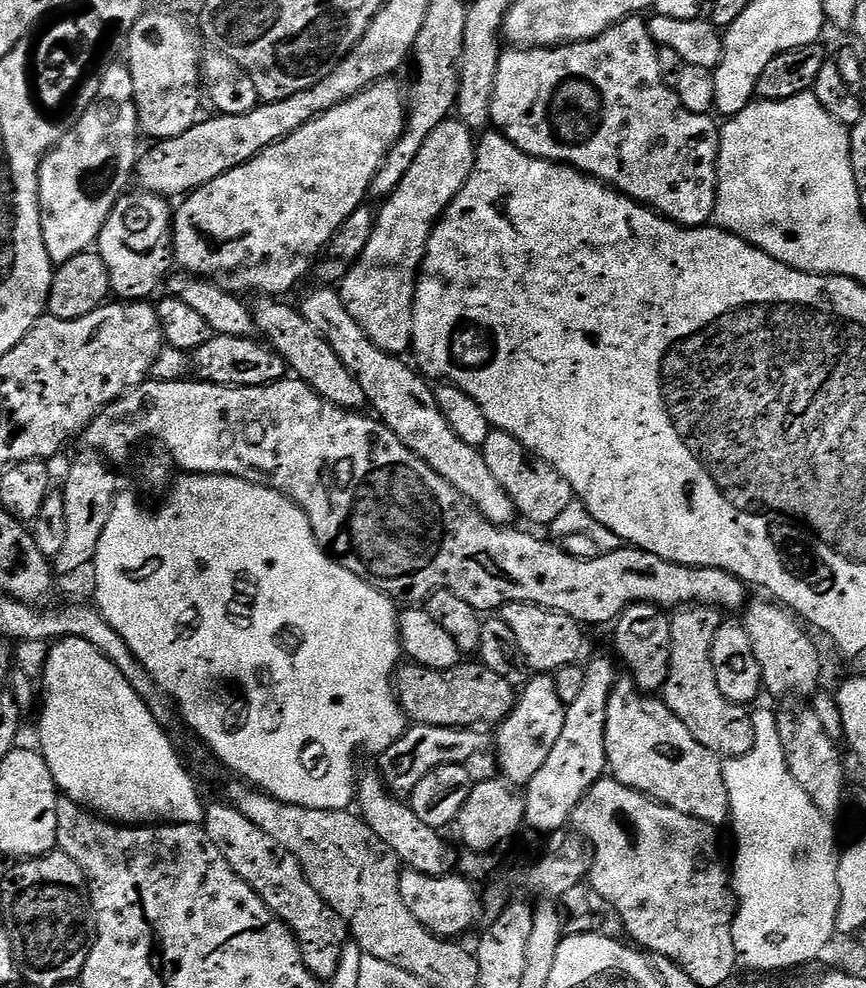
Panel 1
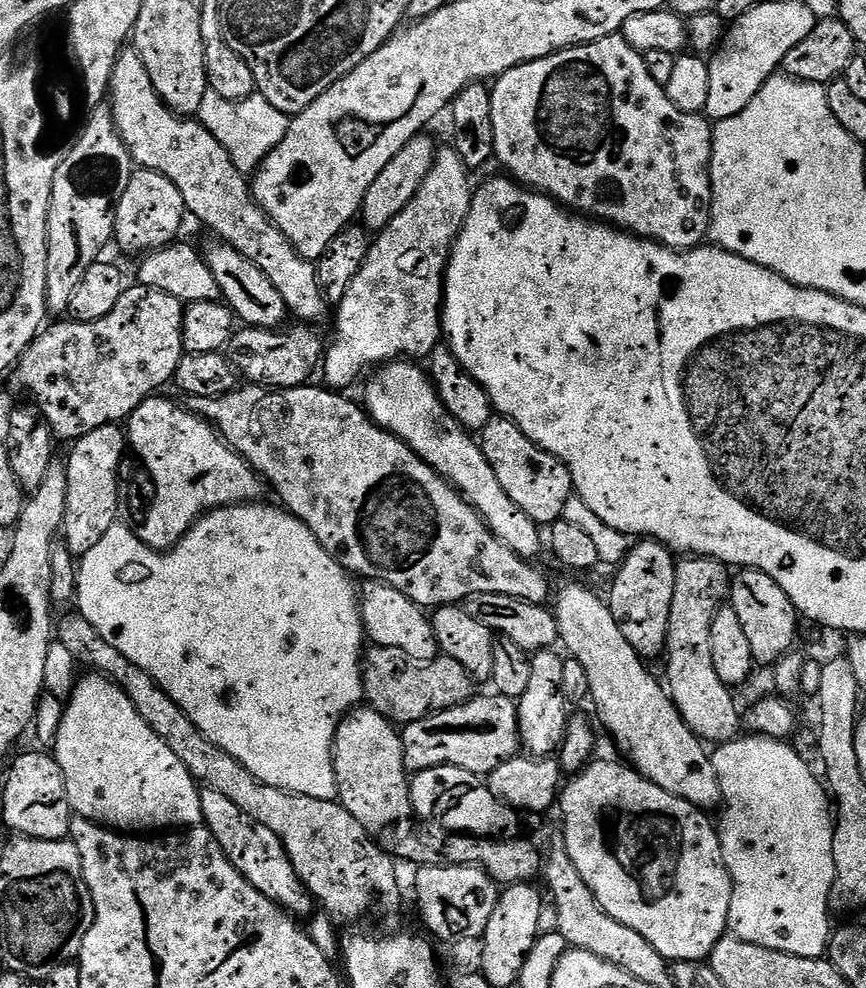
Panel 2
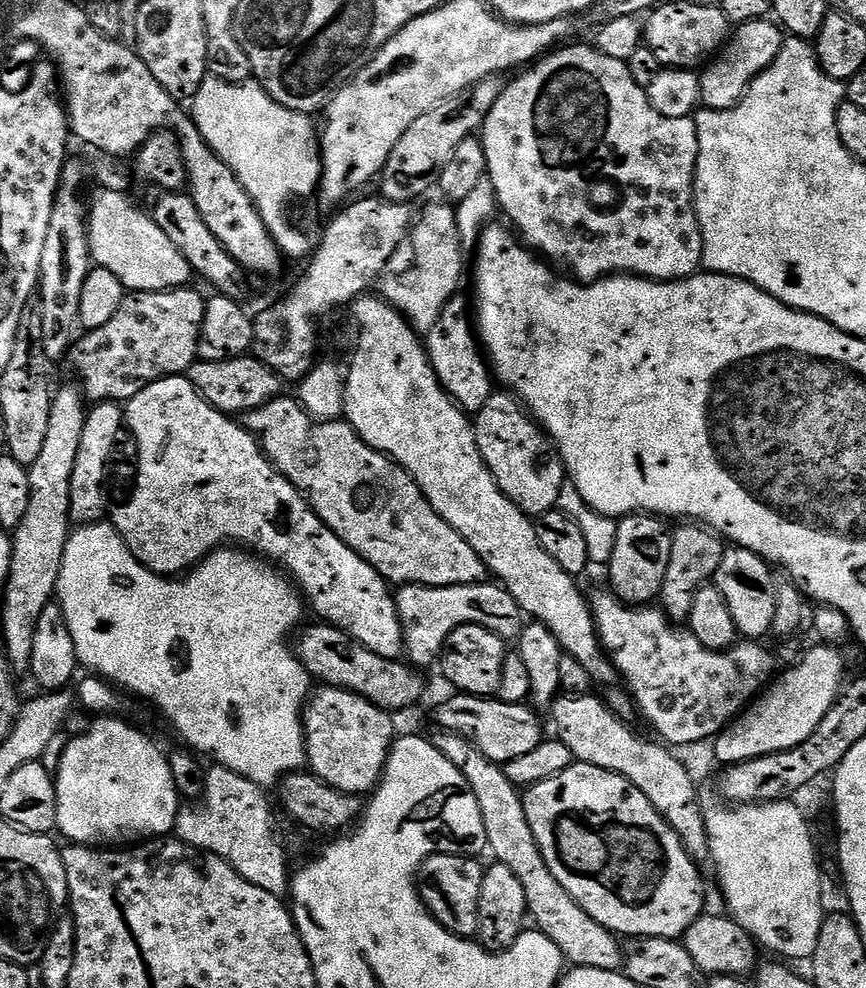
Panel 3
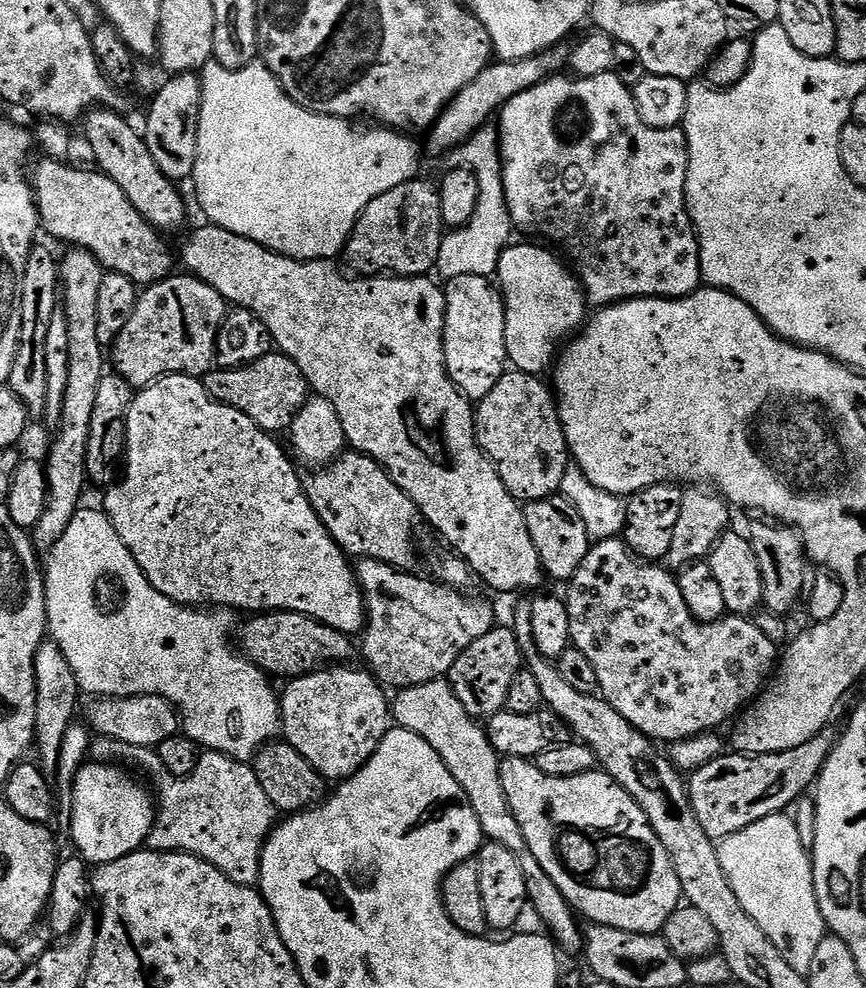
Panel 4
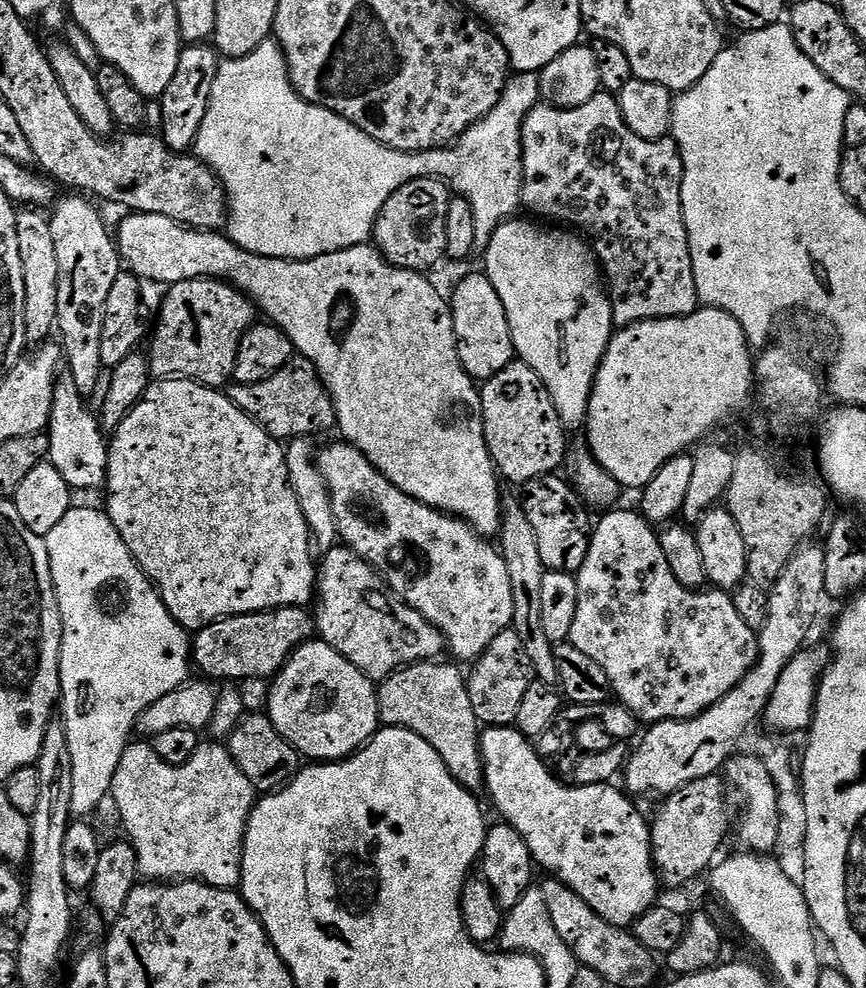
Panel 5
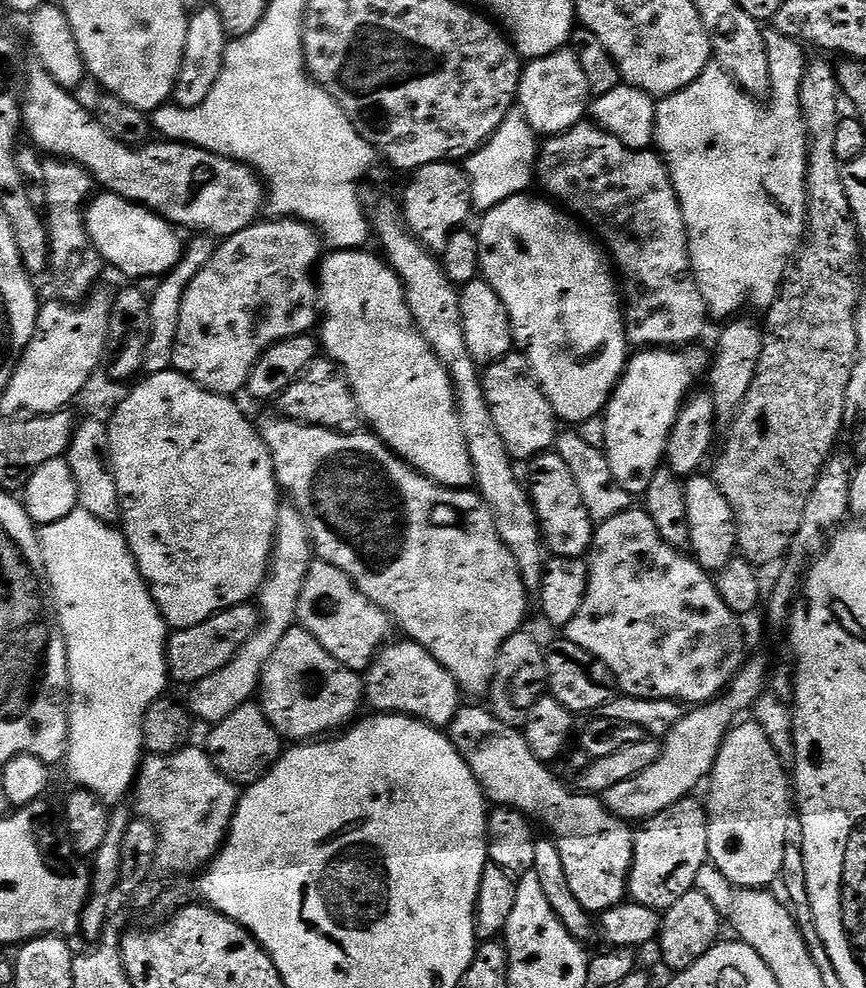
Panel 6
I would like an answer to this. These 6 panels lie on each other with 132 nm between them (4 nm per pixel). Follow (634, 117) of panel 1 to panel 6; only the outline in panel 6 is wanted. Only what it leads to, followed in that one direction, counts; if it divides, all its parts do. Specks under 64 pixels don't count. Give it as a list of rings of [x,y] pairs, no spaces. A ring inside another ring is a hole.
[[[581,122],[570,130],[547,137],[539,145],[535,175],[544,183],[549,197],[557,196],[552,198],[575,213],[602,244],[604,239],[603,247],[618,265],[618,276],[622,281],[624,329],[629,345],[640,350],[672,350],[694,343],[704,332],[704,320],[709,319],[708,307],[696,287],[692,260],[688,257],[686,222],[676,187],[672,185],[672,175],[663,159],[652,150],[625,148],[595,123]]]

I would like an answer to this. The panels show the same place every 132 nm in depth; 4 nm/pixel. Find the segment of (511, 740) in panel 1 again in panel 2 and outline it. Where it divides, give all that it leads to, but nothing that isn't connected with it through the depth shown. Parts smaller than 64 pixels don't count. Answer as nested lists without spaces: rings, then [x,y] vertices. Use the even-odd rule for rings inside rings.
[[[549,650],[531,653],[531,658],[530,683],[526,685],[526,694],[520,696],[516,705],[520,747],[529,756],[548,758],[559,753],[570,715],[568,699],[562,694],[562,666],[565,657],[559,651]]]

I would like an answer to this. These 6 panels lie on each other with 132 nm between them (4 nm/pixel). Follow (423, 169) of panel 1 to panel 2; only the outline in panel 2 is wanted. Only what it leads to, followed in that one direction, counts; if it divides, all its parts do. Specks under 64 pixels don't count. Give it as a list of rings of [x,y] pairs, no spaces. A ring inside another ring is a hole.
[[[441,147],[436,154],[436,161],[432,164],[432,169],[426,174],[426,180],[422,182],[422,186],[418,186],[418,194],[414,194],[414,198],[410,198],[410,202],[406,206],[406,210],[402,210],[402,214],[398,214],[398,218],[394,218],[394,222],[390,222],[390,226],[386,226],[380,233],[369,243],[368,253],[362,262],[362,266],[358,270],[358,274],[354,274],[354,282],[350,282],[350,286],[346,286],[346,294],[338,302],[337,310],[334,312],[334,324],[336,320],[336,352],[332,350],[325,351],[322,357],[322,373],[324,372],[323,383],[332,390],[348,390],[352,383],[360,376],[360,371],[367,364],[371,366],[383,366],[389,362],[395,362],[401,358],[407,358],[412,362],[420,362],[431,356],[432,352],[442,340],[442,309],[444,307],[444,274],[448,270],[448,257],[452,254],[452,248],[456,244],[456,236],[460,233],[460,227],[464,225],[466,214],[472,205],[474,188],[468,185],[468,176],[470,169],[460,161],[460,156],[456,152],[455,147]]]

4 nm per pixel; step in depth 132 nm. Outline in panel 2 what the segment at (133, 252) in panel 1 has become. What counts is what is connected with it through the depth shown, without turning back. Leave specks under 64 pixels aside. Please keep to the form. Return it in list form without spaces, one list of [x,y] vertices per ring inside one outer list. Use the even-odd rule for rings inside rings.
[[[137,167],[133,171],[130,182],[126,182],[126,190],[115,206],[116,227],[114,244],[124,252],[140,252],[147,254],[158,248],[166,248],[177,239],[180,227],[184,224],[186,209],[182,202],[182,194],[178,194],[178,186],[170,182],[162,174],[149,168]]]

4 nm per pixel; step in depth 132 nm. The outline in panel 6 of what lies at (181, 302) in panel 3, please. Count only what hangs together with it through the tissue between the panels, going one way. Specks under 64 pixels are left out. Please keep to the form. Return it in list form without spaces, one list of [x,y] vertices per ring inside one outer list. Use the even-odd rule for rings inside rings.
[[[271,218],[263,222],[251,224],[246,230],[238,234],[221,239],[213,256],[206,262],[200,273],[190,282],[189,288],[185,292],[183,306],[183,321],[180,325],[180,332],[177,334],[176,349],[173,354],[172,368],[181,372],[184,376],[189,376],[195,384],[200,384],[206,391],[213,392],[219,396],[235,397],[236,392],[245,391],[248,379],[252,373],[252,368],[260,360],[260,355],[268,348],[273,348],[278,342],[289,340],[295,336],[303,336],[311,333],[312,327],[316,324],[316,312],[318,316],[318,284],[312,281],[312,271],[317,271],[321,263],[320,244],[321,237],[313,225],[295,218]]]

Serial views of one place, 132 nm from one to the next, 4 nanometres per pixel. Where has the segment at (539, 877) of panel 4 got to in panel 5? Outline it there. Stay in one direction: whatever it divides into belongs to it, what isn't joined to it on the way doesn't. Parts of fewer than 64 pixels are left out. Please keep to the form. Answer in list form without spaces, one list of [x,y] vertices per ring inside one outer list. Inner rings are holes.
[[[423,660],[421,664],[411,664],[405,668],[399,668],[394,674],[390,674],[385,680],[379,681],[378,691],[376,697],[378,698],[378,710],[380,711],[381,725],[390,728],[405,728],[410,730],[414,734],[418,734],[418,738],[422,738],[426,742],[430,742],[430,746],[434,746],[434,750],[438,754],[438,758],[442,758],[442,762],[446,766],[446,770],[450,770],[450,774],[457,780],[467,792],[473,794],[480,794],[485,791],[484,787],[484,763],[482,762],[482,754],[480,753],[480,734],[482,731],[482,725],[479,718],[474,714],[474,705],[470,703],[470,694],[468,693],[468,681],[465,673],[459,672],[455,668],[457,665],[452,664],[440,664],[444,662],[437,662],[436,660]]]

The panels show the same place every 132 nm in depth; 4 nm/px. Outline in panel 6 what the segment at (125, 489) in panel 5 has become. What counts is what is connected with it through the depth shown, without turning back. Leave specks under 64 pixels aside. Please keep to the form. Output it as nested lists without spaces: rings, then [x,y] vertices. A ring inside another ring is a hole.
[[[175,370],[145,375],[140,382],[136,389],[133,387],[128,396],[115,405],[116,413],[113,414],[112,420],[107,421],[108,455],[112,476],[116,479],[116,489],[120,495],[119,515],[122,520],[124,516],[122,531],[124,539],[128,541],[128,549],[132,551],[140,577],[144,579],[148,593],[158,606],[164,623],[169,629],[179,630],[198,626],[228,608],[238,608],[257,599],[259,590],[264,584],[276,538],[276,522],[282,511],[282,503],[280,504],[282,493],[280,485],[276,483],[276,473],[272,471],[272,455],[264,445],[264,437],[260,435],[257,425],[255,423],[252,425],[244,417],[243,410],[235,404],[237,401],[233,397],[208,392],[202,385],[195,384],[189,376],[184,376]]]

